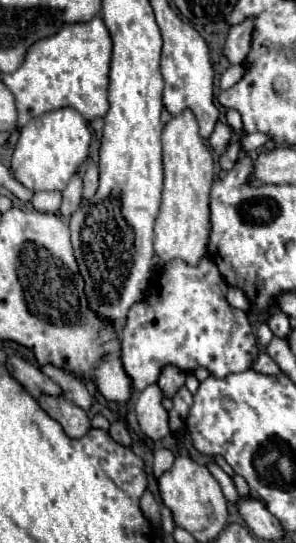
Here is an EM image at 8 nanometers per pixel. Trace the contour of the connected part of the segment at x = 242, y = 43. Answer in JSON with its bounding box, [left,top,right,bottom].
[223,19,253,65]

